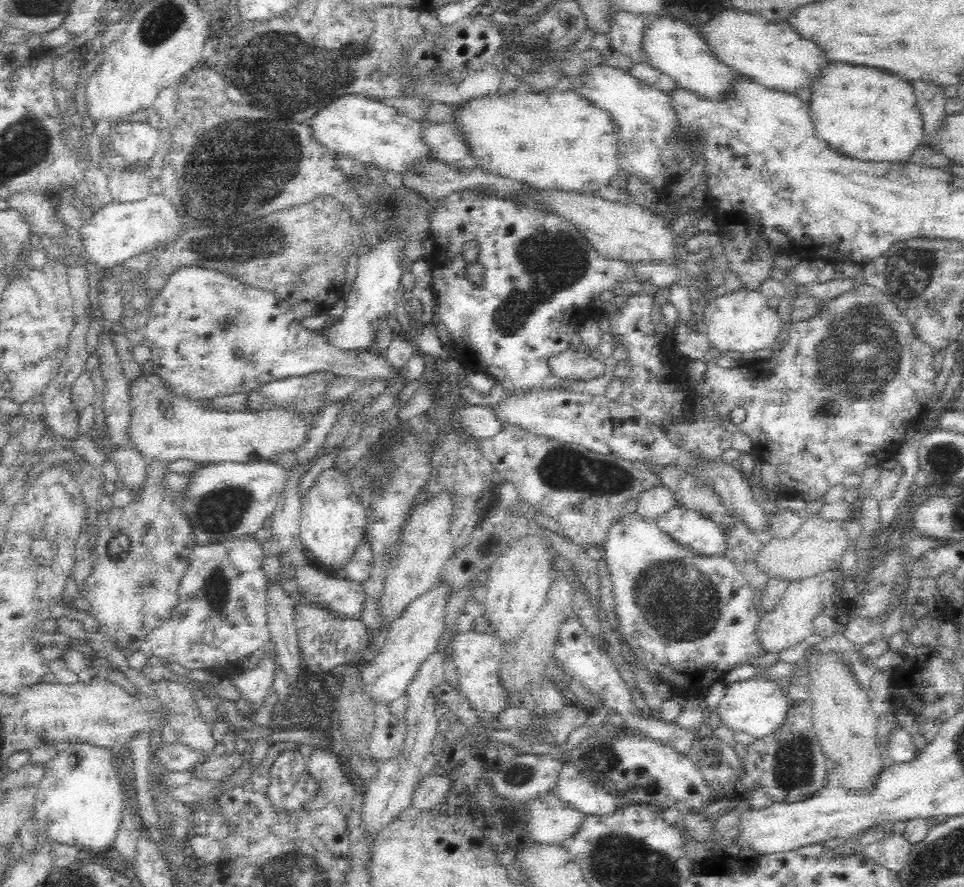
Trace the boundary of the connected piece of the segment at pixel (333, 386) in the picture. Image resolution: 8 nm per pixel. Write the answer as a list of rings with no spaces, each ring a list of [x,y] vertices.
[[[133,367],[128,383],[132,405],[129,435],[142,456],[166,462],[185,458],[196,464],[246,464],[293,452],[304,444],[307,432],[326,405],[353,402],[360,391],[353,378],[333,375],[326,380],[322,406],[316,412],[299,412],[293,402],[264,410],[250,410],[233,403],[227,410],[213,411],[200,402],[176,395],[168,389],[167,383],[147,368]]]

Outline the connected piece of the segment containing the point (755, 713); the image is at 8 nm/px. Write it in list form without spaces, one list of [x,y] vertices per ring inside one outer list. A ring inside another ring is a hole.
[[[751,678],[742,682],[727,684],[725,693],[716,708],[714,724],[723,731],[747,732],[750,736],[763,739],[784,724],[788,711],[793,705],[784,695],[783,684],[770,678]]]

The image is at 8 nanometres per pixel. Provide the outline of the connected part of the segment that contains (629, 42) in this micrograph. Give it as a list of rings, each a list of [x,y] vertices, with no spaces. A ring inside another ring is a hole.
[[[615,11],[610,49],[628,56],[632,65],[646,64],[644,52],[645,16]]]

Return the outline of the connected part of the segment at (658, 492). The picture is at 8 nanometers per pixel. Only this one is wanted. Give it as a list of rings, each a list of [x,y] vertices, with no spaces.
[[[663,485],[642,494],[638,500],[637,514],[645,521],[657,521],[662,514],[679,506],[676,496]]]

